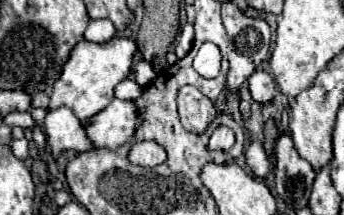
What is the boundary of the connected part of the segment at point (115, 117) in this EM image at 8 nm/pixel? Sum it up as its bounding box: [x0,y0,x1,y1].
[85,98,139,150]

